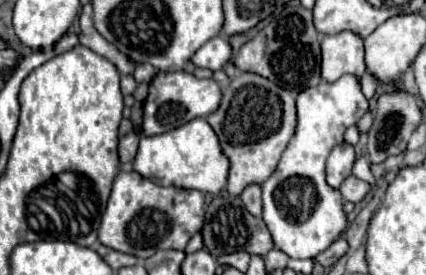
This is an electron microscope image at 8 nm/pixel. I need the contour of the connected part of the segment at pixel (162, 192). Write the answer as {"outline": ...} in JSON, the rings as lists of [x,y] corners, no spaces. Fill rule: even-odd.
{"outline":[[[127,169],[119,171],[113,181],[111,197],[99,227],[99,241],[115,251],[147,259],[159,249],[183,249],[191,235],[201,229],[203,217],[205,195],[201,191],[161,187]]]}

